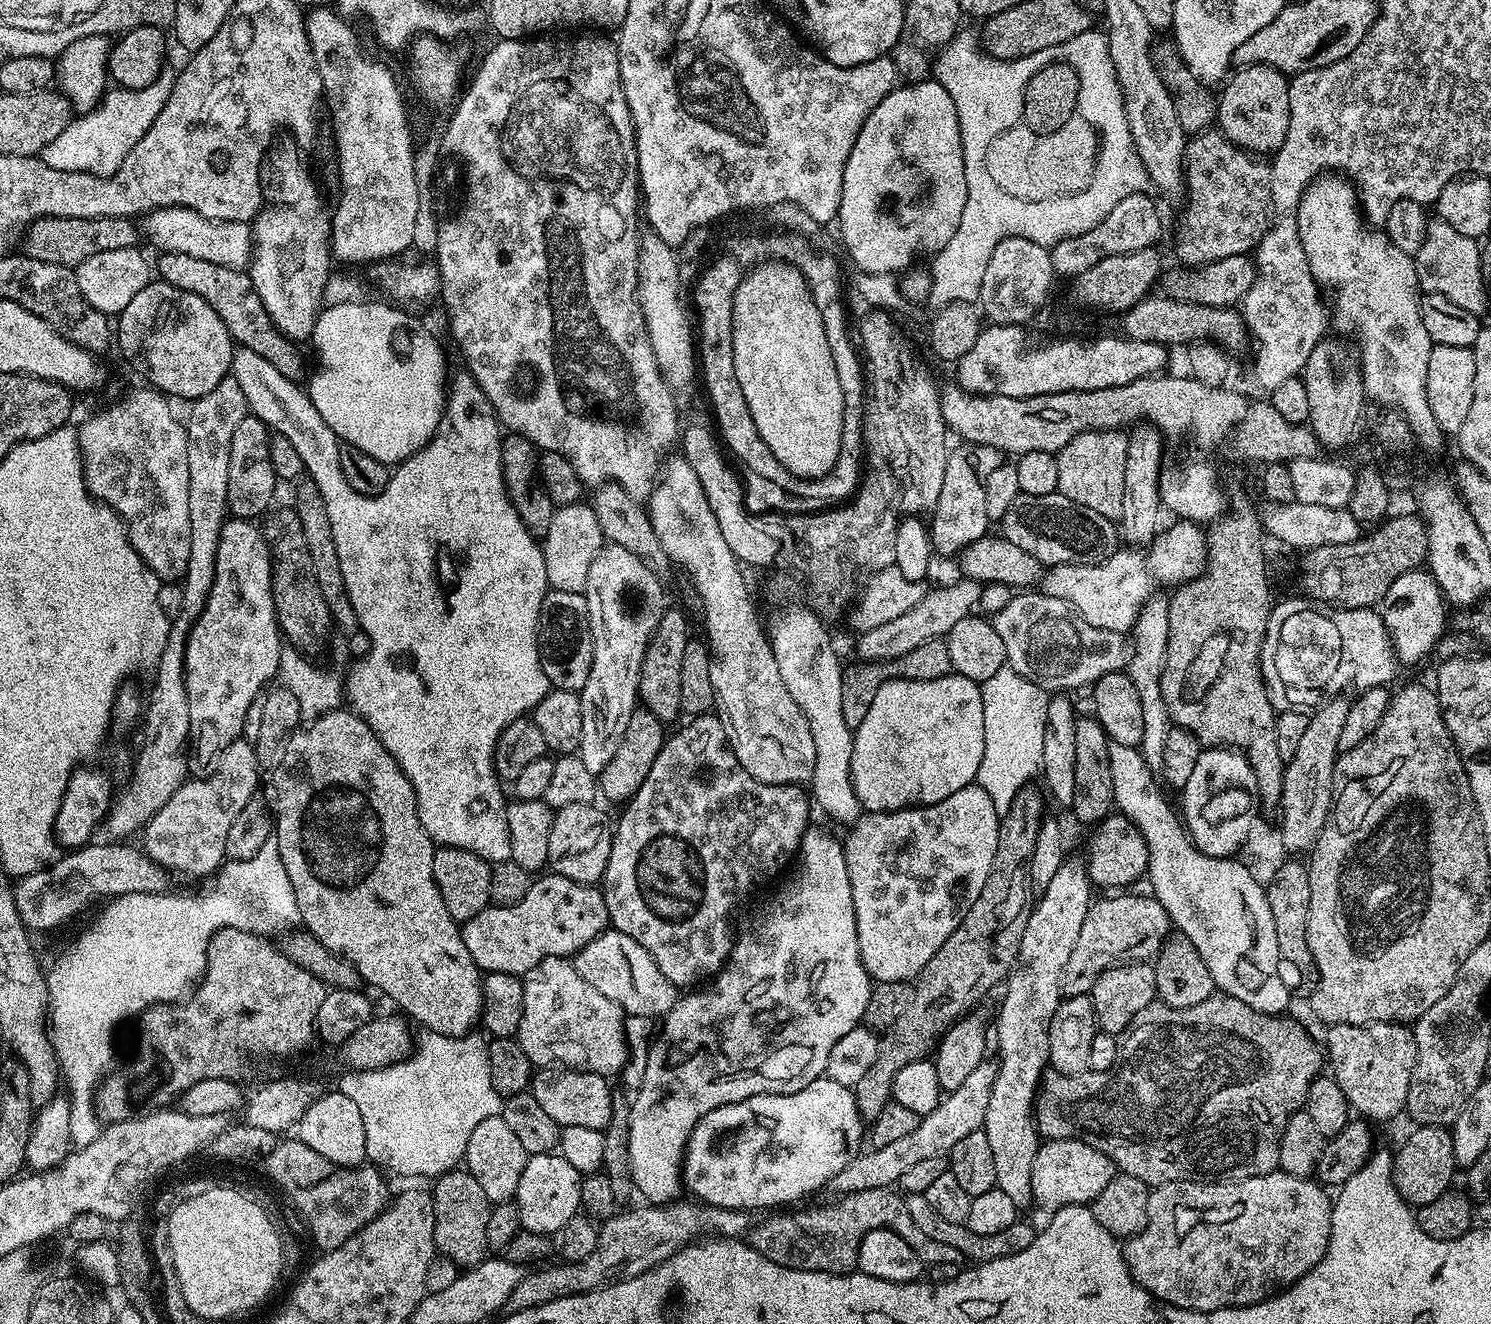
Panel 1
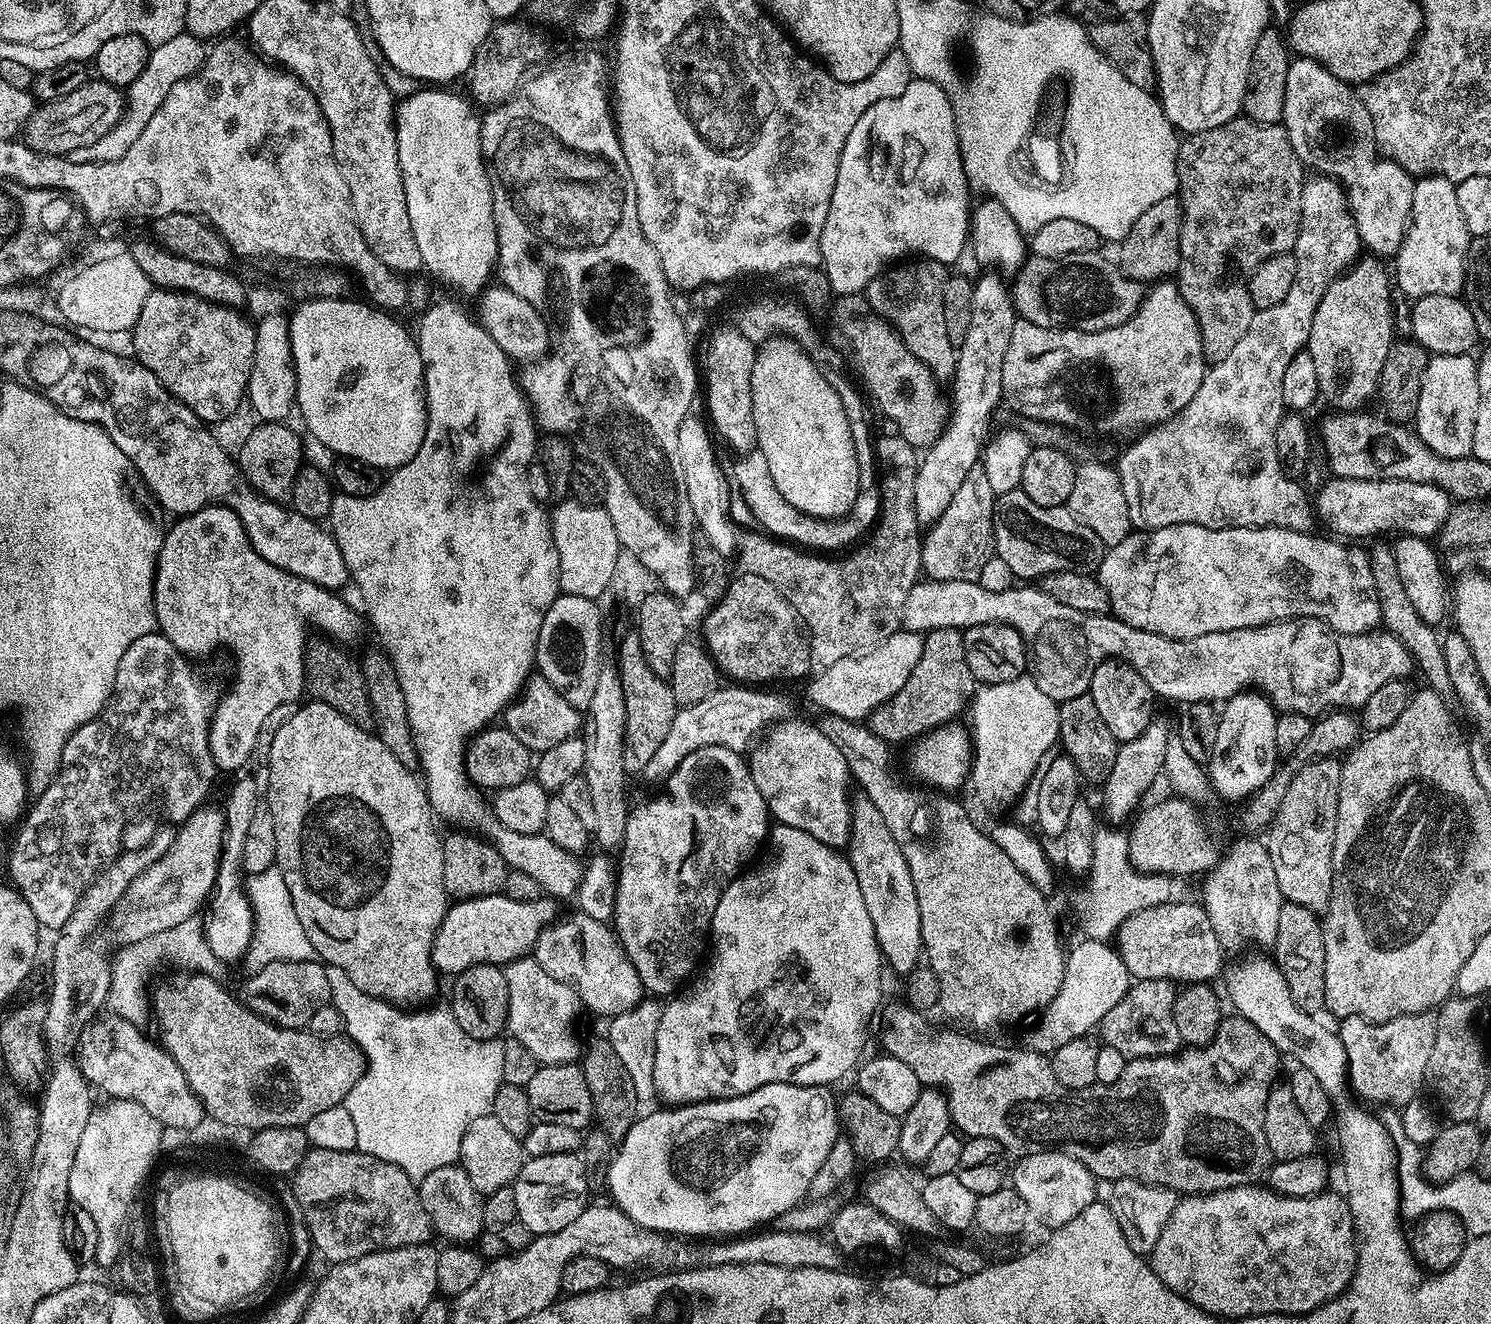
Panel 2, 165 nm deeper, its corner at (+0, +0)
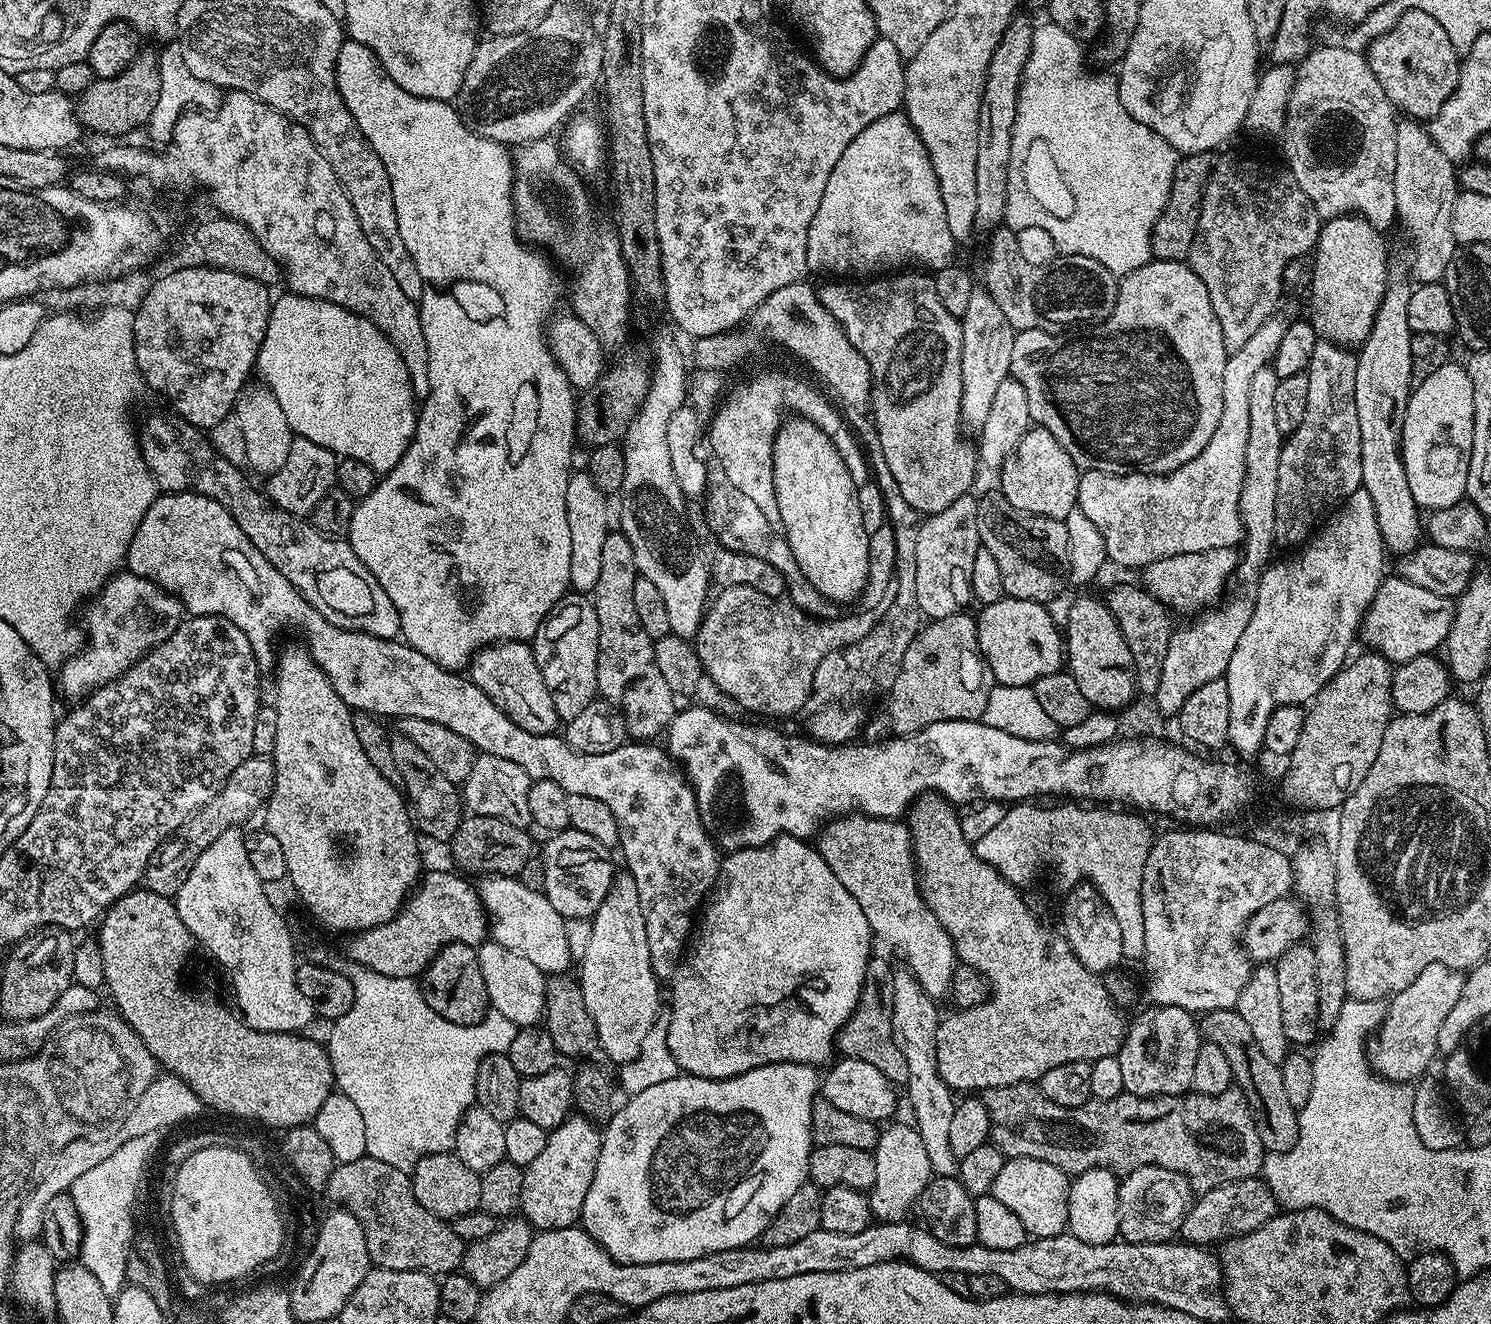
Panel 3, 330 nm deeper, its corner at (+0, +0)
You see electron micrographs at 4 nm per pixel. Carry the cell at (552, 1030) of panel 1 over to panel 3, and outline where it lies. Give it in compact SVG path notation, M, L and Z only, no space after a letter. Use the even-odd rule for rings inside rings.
M485 942L476 948L478 966L482 966L482 982L486 982L486 994L491 1011L510 1018L517 1029L539 1025L544 1018L544 982L545 973L534 966L534 962L514 954L501 944Z

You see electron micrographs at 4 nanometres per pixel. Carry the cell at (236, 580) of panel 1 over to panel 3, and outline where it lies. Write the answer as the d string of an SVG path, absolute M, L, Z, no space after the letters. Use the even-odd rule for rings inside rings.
M165 492L157 495L150 510L146 510L138 530L134 530L134 538L128 547L126 568L135 576L153 580L160 588L178 597L188 616L221 616L234 622L234 626L238 626L238 630L250 638L254 658L262 670L271 669L278 659L277 653L272 653L276 635L283 628L297 628L304 635L306 651L312 655L316 665L334 686L338 698L342 698L348 708L377 718L396 716L405 720L426 718L430 722L438 722L438 726L446 726L446 730L462 734L462 738L466 738L466 742L470 742L477 753L494 754L494 758L506 758L522 766L532 781L555 782L568 793L581 792L590 798L598 798L598 802L606 802L606 806L610 806L610 814L614 814L620 827L618 848L624 851L624 860L628 863L625 864L626 871L632 875L634 882L638 882L638 902L642 902L642 918L646 918L650 966L656 979L661 982L671 981L676 975L676 968L680 965L694 928L694 917L713 891L720 874L722 856L716 841L708 835L707 828L700 821L696 794L687 776L663 747L655 748L657 745L652 742L625 742L618 746L618 750L610 750L606 754L582 754L573 750L563 735L543 736L522 730L522 726L510 722L510 718L502 714L502 710L498 710L498 706L490 702L490 698L486 698L486 694L482 694L482 690L478 690L476 683L467 675L438 666L438 662L426 658L426 654L414 650L407 642L374 638L365 632L342 630L326 622L326 618L322 618L322 614L318 614L318 610L314 610L314 606L306 602L297 588L257 550L254 542L242 534L242 526L234 522L232 515L214 502L214 498L206 498L197 492Z

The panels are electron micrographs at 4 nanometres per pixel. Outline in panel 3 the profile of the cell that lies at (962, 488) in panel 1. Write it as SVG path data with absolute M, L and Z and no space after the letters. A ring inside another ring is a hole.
M969 494L950 502L946 510L931 513L928 520L918 527L914 558L916 569L916 597L921 613L929 621L941 620L963 612L973 603L970 573L973 570L974 554L982 547L978 534L977 497Z

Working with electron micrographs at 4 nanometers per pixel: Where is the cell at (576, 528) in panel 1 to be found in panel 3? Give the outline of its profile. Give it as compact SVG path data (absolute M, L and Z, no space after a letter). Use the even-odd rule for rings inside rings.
M576 470L568 478L566 486L566 522L570 522L570 578L569 585L577 588L577 593L591 593L598 582L602 567L602 545L610 531L608 524L609 497L588 477L587 471Z

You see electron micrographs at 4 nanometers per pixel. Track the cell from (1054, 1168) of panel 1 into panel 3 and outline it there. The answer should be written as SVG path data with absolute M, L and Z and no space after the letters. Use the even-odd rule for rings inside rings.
M1013 1156L1005 1159L998 1178L994 1178L990 1195L998 1198L998 1202L1002 1202L1022 1221L1029 1237L1050 1238L1068 1228L1068 1184L1070 1188L1069 1173L1058 1166L1050 1166L1050 1162L1038 1162L1034 1158Z

